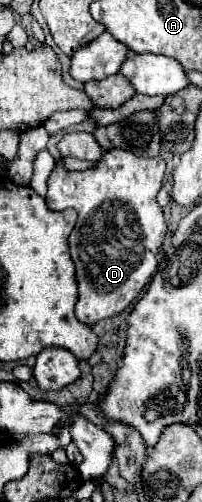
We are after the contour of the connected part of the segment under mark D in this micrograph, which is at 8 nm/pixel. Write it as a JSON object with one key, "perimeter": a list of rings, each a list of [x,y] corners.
{"perimeter":[[[121,148],[109,150],[97,164],[97,168],[75,172],[67,170],[63,158],[55,162],[55,168],[47,180],[47,196],[45,202],[51,210],[75,208],[79,220],[69,236],[71,258],[77,268],[77,284],[79,284],[79,300],[75,306],[75,314],[85,324],[95,324],[103,318],[117,316],[123,312],[147,286],[151,274],[157,268],[157,250],[165,240],[167,224],[163,218],[163,210],[157,204],[155,196],[163,184],[165,174],[165,158],[141,158],[133,156],[133,152],[125,152]]]}

